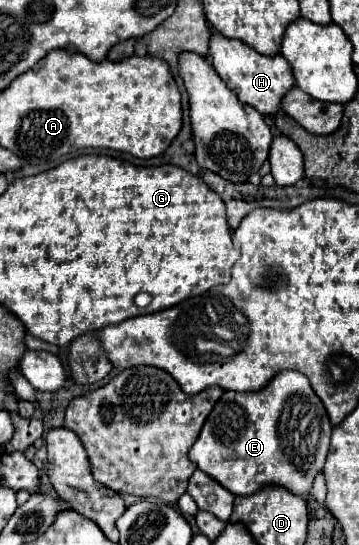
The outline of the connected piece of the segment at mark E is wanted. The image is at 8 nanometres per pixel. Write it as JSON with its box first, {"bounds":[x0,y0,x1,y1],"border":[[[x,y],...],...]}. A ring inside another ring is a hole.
{"bounds":[189,372,331,496],"border":[[[281,372],[267,388],[257,392],[225,392],[221,400],[215,404],[213,412],[209,414],[203,430],[189,450],[191,462],[197,464],[207,476],[219,482],[235,496],[249,496],[261,490],[263,486],[283,486],[297,496],[307,496],[315,476],[323,470],[327,452],[329,452],[329,438],[331,438],[331,422],[325,412],[323,402],[313,392],[309,380],[301,372]]]}

